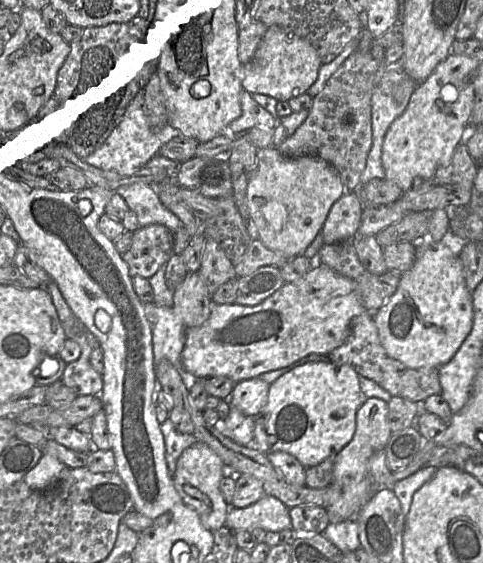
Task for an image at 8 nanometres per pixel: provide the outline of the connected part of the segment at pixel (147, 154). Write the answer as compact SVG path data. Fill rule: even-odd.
M141 83L118 125L101 147L88 155L84 161L103 170L116 171L122 175L132 175L144 167L152 157L159 154L160 148L165 143L181 134L178 129L170 124L166 124L159 132L152 132L147 122L143 105L144 94Z

